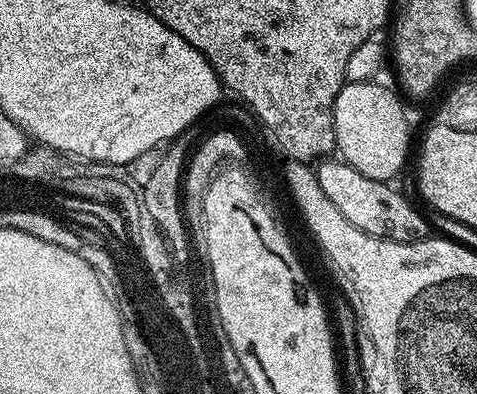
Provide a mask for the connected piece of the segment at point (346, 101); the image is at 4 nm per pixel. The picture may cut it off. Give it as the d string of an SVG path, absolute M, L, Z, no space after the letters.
M343 82L340 93L334 98L334 141L337 154L350 166L356 168L361 175L369 179L393 180L393 175L400 174L402 166L406 163L406 154L410 151L412 129L404 121L403 100L400 101L397 97L395 92L380 89L372 82Z

